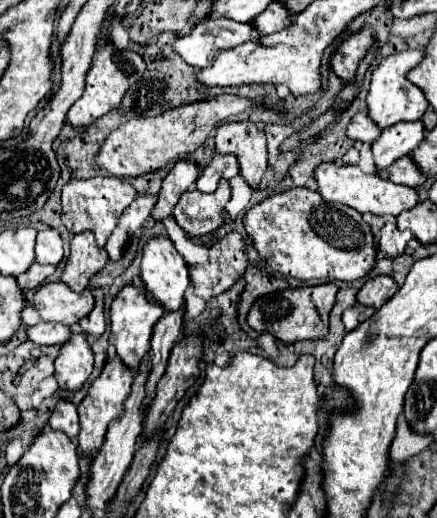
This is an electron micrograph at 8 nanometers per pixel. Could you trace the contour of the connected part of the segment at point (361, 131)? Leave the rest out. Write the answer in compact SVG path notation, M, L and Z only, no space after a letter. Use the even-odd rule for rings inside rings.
M357 112L349 126L347 126L347 136L351 140L359 140L359 142L373 142L375 138L379 138L379 128L369 120L369 116L365 112Z

